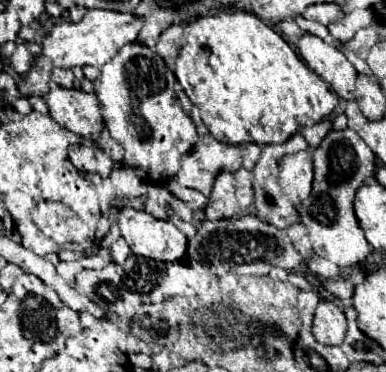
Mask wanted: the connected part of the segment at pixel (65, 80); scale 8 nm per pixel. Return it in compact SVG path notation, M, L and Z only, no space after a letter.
M64 69L54 71L52 81L54 81L58 87L64 87L64 89L80 89L80 83L74 79L74 75L72 75L70 71L64 71Z

